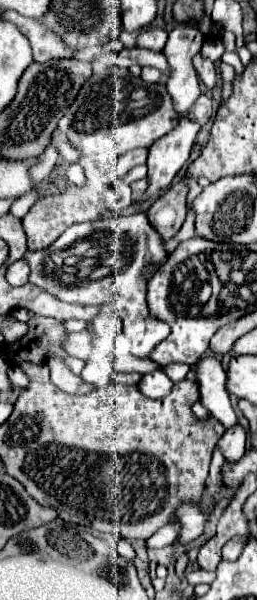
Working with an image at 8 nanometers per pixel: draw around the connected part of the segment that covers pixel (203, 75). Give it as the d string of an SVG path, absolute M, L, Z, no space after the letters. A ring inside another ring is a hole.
M198 53L196 59L192 59L192 63L196 67L198 77L208 85L208 89L212 89L214 83L216 83L216 67L214 67L214 61L210 61L202 53Z

